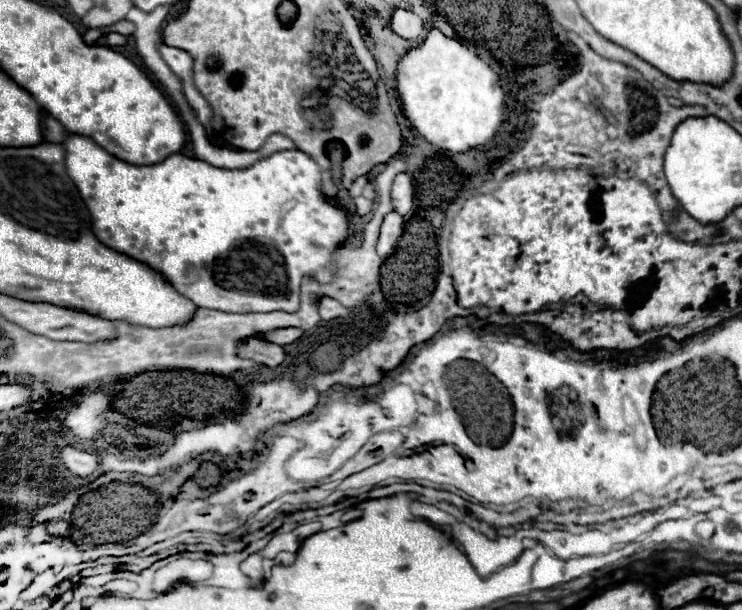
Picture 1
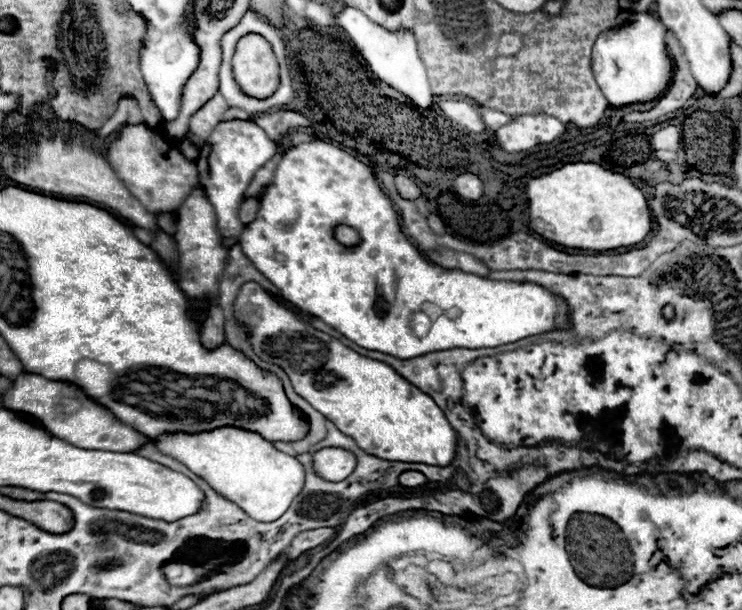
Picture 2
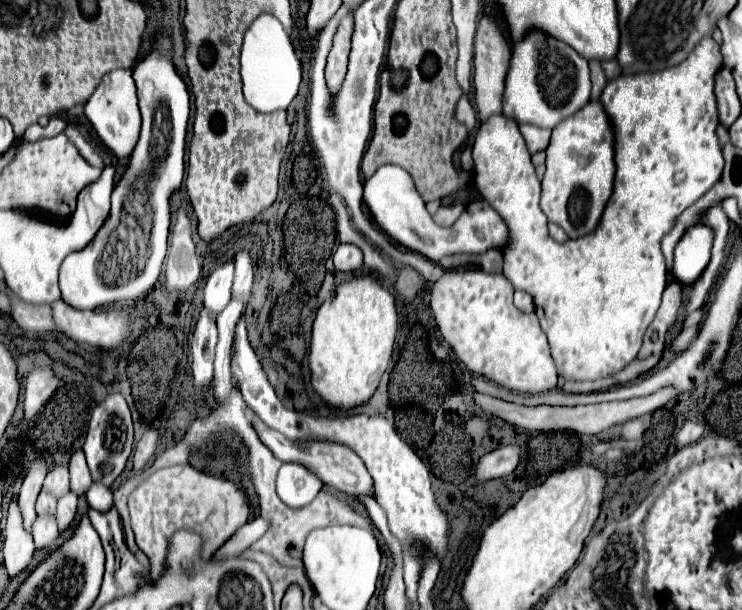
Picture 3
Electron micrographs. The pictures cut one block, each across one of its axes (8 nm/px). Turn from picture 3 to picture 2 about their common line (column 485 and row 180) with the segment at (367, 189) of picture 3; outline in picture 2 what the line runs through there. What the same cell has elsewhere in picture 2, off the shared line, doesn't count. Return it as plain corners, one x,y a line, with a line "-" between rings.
232,120
232,122
218,124
212,136
208,138
208,144
202,148
204,156
198,158
198,168
206,184
206,194
214,204
214,212
218,220
216,226
224,236
222,246
226,250
238,244
238,236
244,230
244,224
238,220
238,212
240,212
244,194
248,190
248,184
252,182
256,170
262,168
262,164
266,164
274,152
276,152
276,146
272,144
272,140
268,140
264,130
258,128
252,120

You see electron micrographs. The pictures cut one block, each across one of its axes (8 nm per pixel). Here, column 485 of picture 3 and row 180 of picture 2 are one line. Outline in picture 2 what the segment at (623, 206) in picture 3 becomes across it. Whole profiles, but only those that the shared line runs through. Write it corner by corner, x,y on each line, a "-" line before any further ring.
138,124
138,126
126,126
120,130
120,134
110,142
108,146
108,164
128,184
128,190
134,196
140,196
140,202
150,212
178,212
184,196
194,188
202,186
198,178
196,164
188,162
180,150
176,148
176,142
164,140
158,136
158,132

